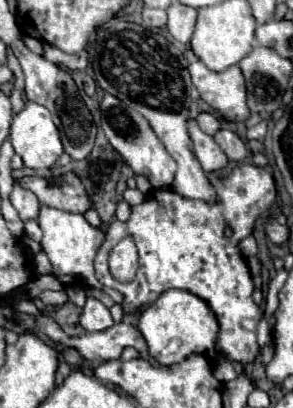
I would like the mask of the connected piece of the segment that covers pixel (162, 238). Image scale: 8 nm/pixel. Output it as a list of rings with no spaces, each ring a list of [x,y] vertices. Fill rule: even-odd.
[[[242,164],[228,178],[212,180],[218,202],[208,204],[202,200],[188,200],[172,192],[172,204],[160,204],[154,196],[146,202],[132,206],[132,216],[128,222],[114,220],[106,230],[106,240],[94,258],[96,278],[108,286],[120,290],[124,296],[124,314],[134,314],[142,306],[152,304],[162,292],[170,288],[190,290],[210,304],[220,322],[218,348],[240,364],[250,364],[256,360],[260,348],[256,342],[256,326],[262,318],[262,310],[252,300],[252,278],[250,270],[238,250],[238,242],[252,234],[254,222],[264,212],[272,200],[266,196],[276,196],[274,178],[264,168]],[[224,228],[232,228],[232,236],[224,234]],[[130,236],[140,252],[140,268],[130,284],[116,284],[108,270],[108,252],[116,242]]]

